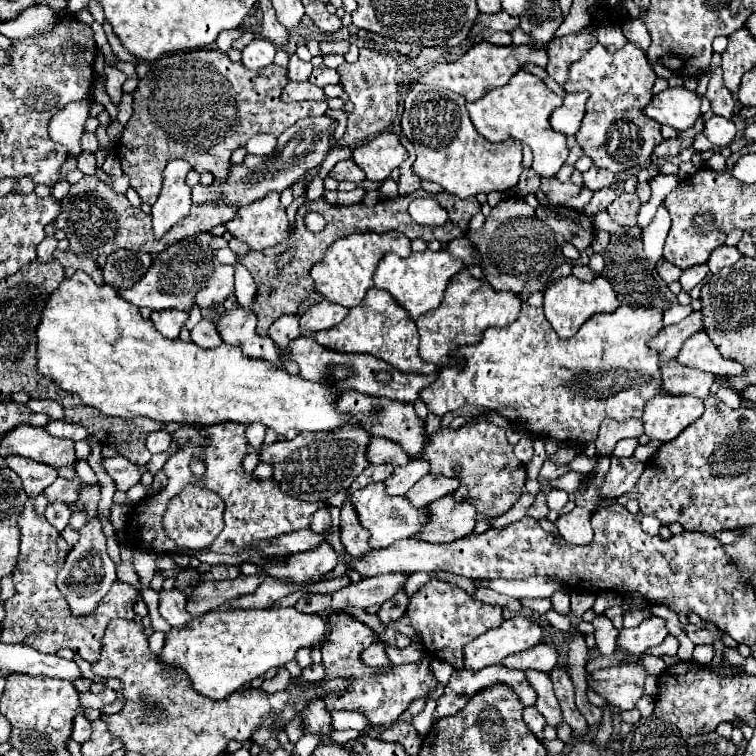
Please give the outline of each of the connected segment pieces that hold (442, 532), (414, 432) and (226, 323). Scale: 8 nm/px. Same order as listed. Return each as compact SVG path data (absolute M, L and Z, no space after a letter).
M446 495L428 505L430 523L422 535L414 535L416 539L430 543L450 543L458 537L470 535L476 525L476 507L468 501L456 501L454 495Z
M342 391L336 399L336 409L352 415L360 421L360 425L372 435L372 437L386 437L396 441L398 445L402 445L408 455L420 455L422 449L428 443L428 435L426 435L426 421L420 419L414 411L412 403L400 403L400 401L390 401L386 397L370 397L358 391Z
M232 309L226 311L218 321L218 331L224 343L236 345L242 349L248 359L262 359L270 365L280 365L280 353L274 347L274 341L256 333L256 315L250 309Z

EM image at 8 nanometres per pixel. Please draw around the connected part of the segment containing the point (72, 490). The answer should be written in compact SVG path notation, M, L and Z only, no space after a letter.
M58 477L50 487L46 487L42 493L48 497L48 503L54 501L62 501L62 503L72 503L74 497L78 497L78 487L82 485L80 479L74 481L66 481L62 477Z

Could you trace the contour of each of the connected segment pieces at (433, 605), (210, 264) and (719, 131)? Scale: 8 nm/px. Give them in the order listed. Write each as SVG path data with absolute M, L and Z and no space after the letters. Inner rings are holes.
M428 581L426 585L422 585L410 597L406 615L410 617L410 625L416 629L424 651L430 653L432 657L448 661L454 669L464 669L466 643L474 641L488 629L502 625L504 621L500 605L488 605L488 603L476 601L460 587L444 581Z
M200 233L196 239L182 239L170 243L164 251L156 253L146 275L132 289L120 291L120 295L128 299L134 307L148 307L152 311L160 311L160 309L192 311L192 305L196 303L196 293L202 287L206 287L208 277L216 269L214 255L210 255L212 239L214 239L212 233Z
M712 115L704 125L706 139L716 147L726 147L736 137L736 125L732 119L724 119L718 115Z

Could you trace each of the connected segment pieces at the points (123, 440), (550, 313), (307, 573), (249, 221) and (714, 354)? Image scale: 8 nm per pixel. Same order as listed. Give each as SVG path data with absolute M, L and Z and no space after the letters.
M90 407L86 411L68 411L66 419L74 419L82 423L92 437L96 437L102 445L112 445L120 455L130 459L136 465L146 465L150 461L150 451L144 445L144 439L152 431L160 431L164 423L152 421L146 417L136 419L112 419Z
M568 275L554 281L544 291L544 315L560 339L570 339L588 317L596 313L612 313L618 309L618 305L620 303L616 299L616 293L604 277L596 277L594 281L586 283L586 281L574 279L574 275Z
M324 541L310 551L294 553L286 565L264 563L264 569L268 571L268 575L278 575L278 579L294 579L294 583L302 583L306 579L322 577L326 571L332 571L336 563L338 553L328 541Z
M270 193L266 199L242 207L238 215L226 223L226 229L254 251L278 245L288 229L288 219L284 207L280 205L280 195Z
M706 331L694 333L684 343L676 359L680 363L686 363L686 367L698 367L700 371L708 371L708 373L724 375L724 377L736 377L736 375L742 375L744 371L742 363L722 357L722 353L712 345Z

